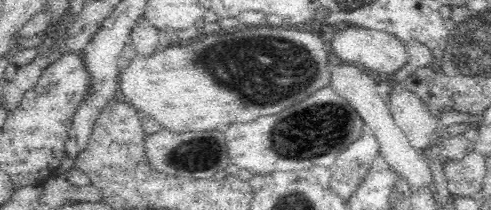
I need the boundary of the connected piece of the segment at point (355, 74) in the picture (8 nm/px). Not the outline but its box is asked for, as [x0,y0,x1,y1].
[329,62,433,190]

